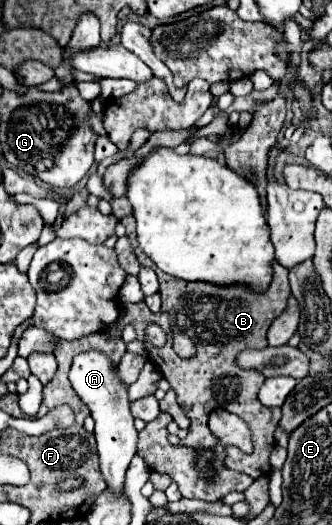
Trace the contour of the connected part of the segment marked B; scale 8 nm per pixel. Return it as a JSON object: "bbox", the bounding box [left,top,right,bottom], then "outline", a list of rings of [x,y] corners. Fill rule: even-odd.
{"bbox":[120,215,290,479],"outline":[[[132,215],[124,217],[120,223],[126,227],[126,233],[132,241],[132,247],[134,247],[134,253],[136,253],[140,265],[152,267],[158,275],[158,281],[160,281],[162,311],[158,315],[144,313],[144,317],[136,317],[134,327],[136,327],[138,337],[144,341],[144,347],[146,347],[152,363],[156,367],[160,367],[160,373],[176,391],[180,407],[184,409],[184,413],[192,421],[186,439],[182,439],[178,445],[212,447],[212,435],[208,429],[208,415],[214,409],[226,409],[226,411],[232,411],[234,415],[238,415],[250,427],[252,441],[254,441],[254,453],[248,455],[248,467],[238,467],[238,459],[224,461],[226,467],[246,473],[252,479],[268,475],[272,471],[268,457],[276,445],[274,431],[280,421],[280,409],[262,407],[262,403],[256,399],[262,383],[256,383],[256,373],[248,375],[248,371],[242,371],[234,363],[234,355],[238,355],[238,351],[246,349],[246,347],[254,347],[254,349],[266,347],[268,327],[272,325],[274,317],[278,317],[286,309],[286,303],[290,297],[288,271],[282,265],[274,263],[274,279],[272,279],[268,291],[262,295],[254,295],[246,287],[212,287],[212,283],[186,283],[186,281],[180,281],[176,277],[166,275],[164,271],[160,271],[152,263],[152,259],[148,259],[142,253],[142,249],[138,247],[138,241],[136,241],[136,219]],[[174,309],[176,309],[180,327],[192,339],[198,339],[198,355],[192,359],[180,359],[172,349],[172,329],[170,329],[168,321],[170,321],[170,311],[174,311]],[[148,323],[156,323],[166,331],[168,341],[164,347],[148,347],[148,341],[146,341],[146,325]]]}

